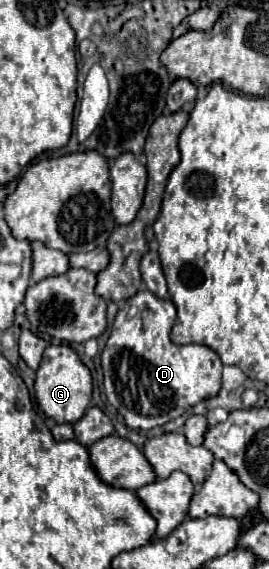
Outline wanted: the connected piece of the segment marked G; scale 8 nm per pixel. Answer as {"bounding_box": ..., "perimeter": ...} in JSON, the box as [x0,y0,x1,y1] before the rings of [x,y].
{"bounding_box":[34,345,92,423],"perimeter":[[[50,345],[46,347],[40,369],[36,371],[34,389],[38,405],[48,417],[56,419],[56,423],[76,423],[92,399],[92,375],[70,345]]]}

